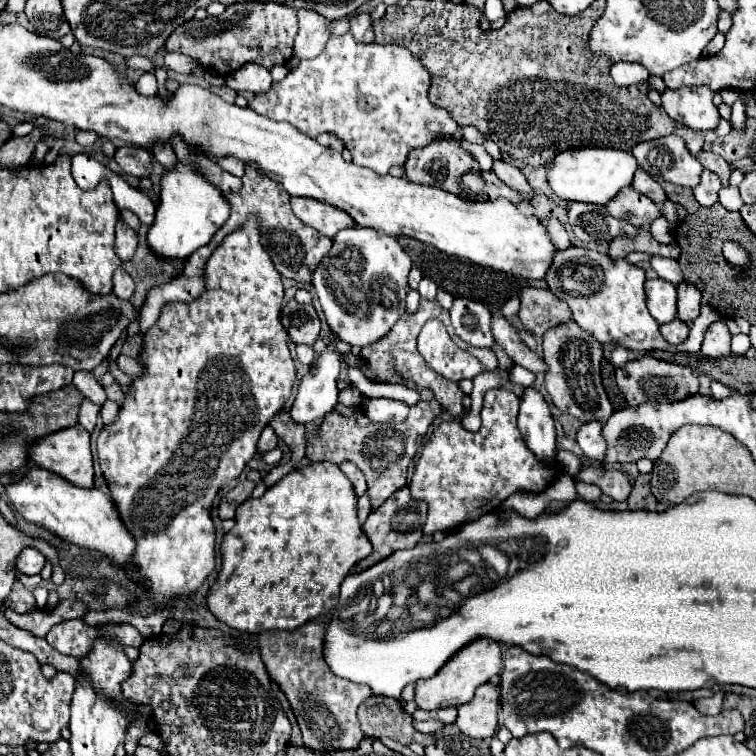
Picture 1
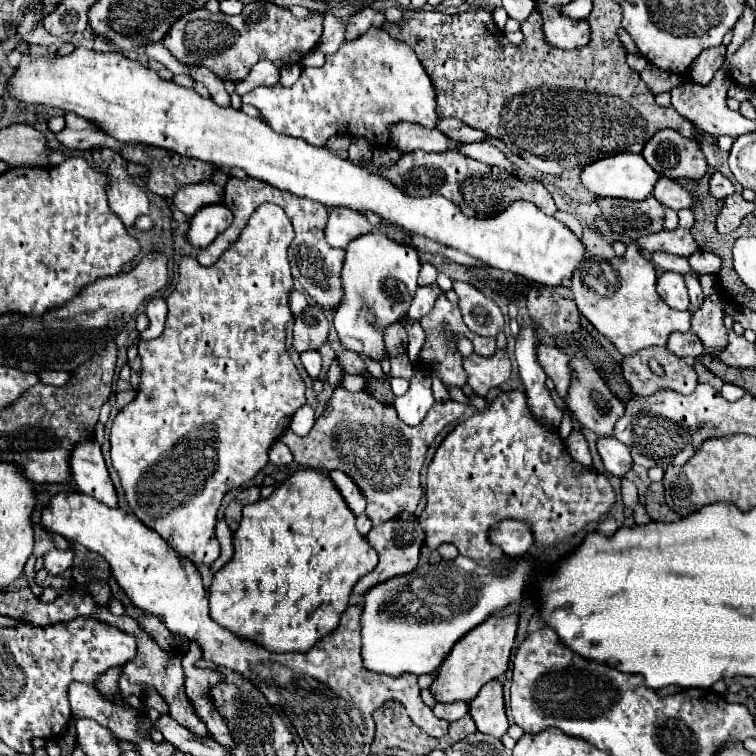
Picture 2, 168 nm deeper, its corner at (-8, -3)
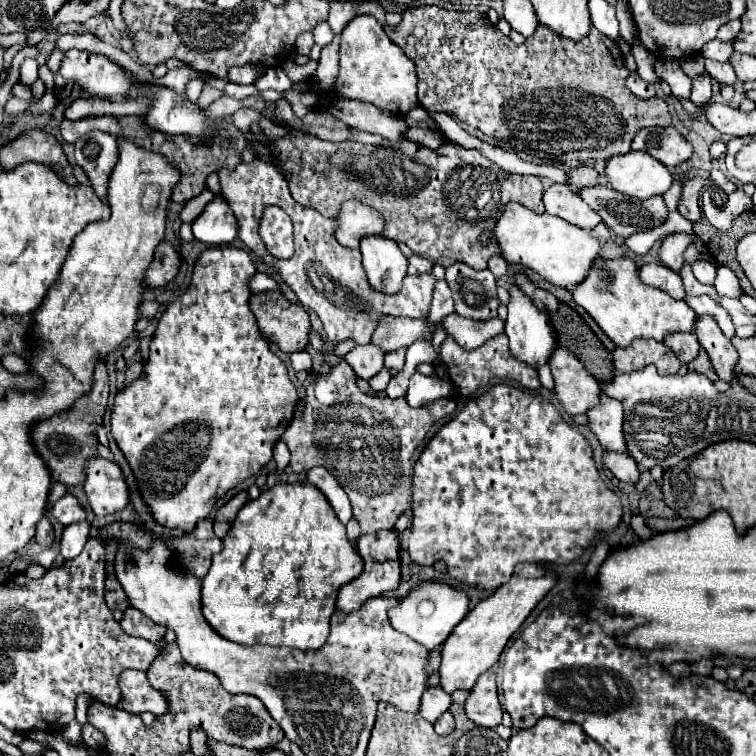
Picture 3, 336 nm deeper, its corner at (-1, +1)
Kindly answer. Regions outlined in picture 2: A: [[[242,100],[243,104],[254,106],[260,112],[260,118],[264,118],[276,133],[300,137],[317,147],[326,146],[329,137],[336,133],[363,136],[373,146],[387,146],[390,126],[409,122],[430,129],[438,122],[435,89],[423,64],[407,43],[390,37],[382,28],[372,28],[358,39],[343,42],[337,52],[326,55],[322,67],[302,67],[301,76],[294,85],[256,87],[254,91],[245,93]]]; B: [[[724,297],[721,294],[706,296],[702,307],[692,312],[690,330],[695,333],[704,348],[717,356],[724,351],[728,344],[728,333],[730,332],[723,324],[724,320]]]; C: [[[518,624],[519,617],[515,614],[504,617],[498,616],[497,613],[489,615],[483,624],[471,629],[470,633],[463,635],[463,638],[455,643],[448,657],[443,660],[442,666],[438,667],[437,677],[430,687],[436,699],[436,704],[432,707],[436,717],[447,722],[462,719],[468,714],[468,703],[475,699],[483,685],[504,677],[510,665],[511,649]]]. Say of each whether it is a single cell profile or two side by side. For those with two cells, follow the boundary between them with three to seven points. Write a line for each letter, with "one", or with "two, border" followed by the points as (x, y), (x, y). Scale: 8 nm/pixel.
A: one
B: one
C: two, border (436, 702), (450, 702), (460, 699), (467, 704)

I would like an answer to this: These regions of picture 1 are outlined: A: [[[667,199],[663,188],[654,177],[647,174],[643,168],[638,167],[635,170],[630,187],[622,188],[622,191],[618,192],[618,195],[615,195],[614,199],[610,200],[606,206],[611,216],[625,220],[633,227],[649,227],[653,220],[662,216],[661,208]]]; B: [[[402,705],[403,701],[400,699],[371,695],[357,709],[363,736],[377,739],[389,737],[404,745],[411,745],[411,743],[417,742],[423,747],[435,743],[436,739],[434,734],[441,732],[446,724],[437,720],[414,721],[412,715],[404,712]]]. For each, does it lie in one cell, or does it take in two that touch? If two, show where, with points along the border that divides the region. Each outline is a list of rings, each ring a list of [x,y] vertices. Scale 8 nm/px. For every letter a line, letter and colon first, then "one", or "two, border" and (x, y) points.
A: two, border (630, 187), (632, 186), (649, 197), (660, 208)
B: two, border (413, 720), (412, 724), (417, 729), (433, 735)

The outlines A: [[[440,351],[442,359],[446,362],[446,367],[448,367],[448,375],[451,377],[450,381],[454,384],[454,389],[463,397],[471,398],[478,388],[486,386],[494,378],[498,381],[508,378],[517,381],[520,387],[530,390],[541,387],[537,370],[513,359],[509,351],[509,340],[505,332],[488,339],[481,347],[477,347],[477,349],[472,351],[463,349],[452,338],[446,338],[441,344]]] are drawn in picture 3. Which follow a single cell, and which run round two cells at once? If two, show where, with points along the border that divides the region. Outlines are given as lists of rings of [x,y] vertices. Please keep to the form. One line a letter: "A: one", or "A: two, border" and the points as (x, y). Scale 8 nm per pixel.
A: one

